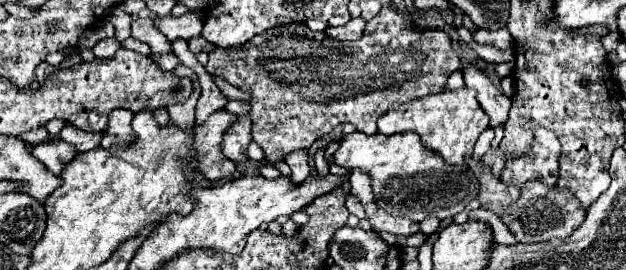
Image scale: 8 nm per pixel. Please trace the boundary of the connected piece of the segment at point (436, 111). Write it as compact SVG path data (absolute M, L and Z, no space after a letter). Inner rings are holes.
M461 88L453 92L431 94L427 98L417 98L405 106L391 106L383 118L379 118L379 132L389 136L397 132L417 132L425 146L443 156L447 164L463 164L471 154L479 134L489 128L489 118L475 98L475 90Z

